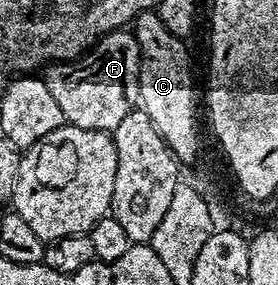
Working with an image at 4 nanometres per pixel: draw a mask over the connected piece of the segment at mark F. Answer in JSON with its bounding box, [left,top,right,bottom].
[45,30,139,134]

